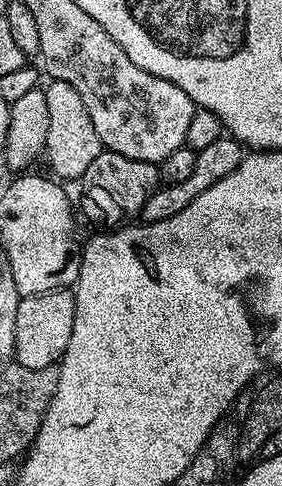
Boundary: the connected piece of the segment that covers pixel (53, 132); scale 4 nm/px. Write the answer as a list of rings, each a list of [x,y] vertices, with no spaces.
[[[50,79],[47,84],[44,90],[48,101],[48,141],[44,152],[44,163],[55,171],[53,174],[59,180],[81,180],[88,165],[92,165],[92,161],[96,161],[96,157],[100,157],[104,149],[100,133],[96,133],[96,125],[92,125],[92,117],[88,117],[88,108],[84,106],[80,93],[72,89],[72,85],[59,79]]]

